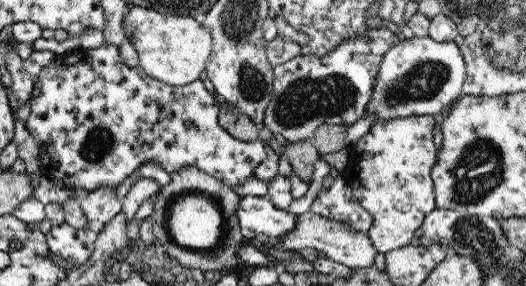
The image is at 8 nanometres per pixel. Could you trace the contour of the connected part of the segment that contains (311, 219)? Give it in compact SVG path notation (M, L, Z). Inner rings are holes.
M311 210L296 215L296 225L290 227L286 233L280 237L269 237L264 250L276 249L280 251L296 250L304 248L314 248L319 252L324 251L326 257L337 261L347 268L370 267L374 263L374 257L378 250L374 247L373 241L367 232L355 230L351 225L343 221L336 221L329 217L324 217Z

